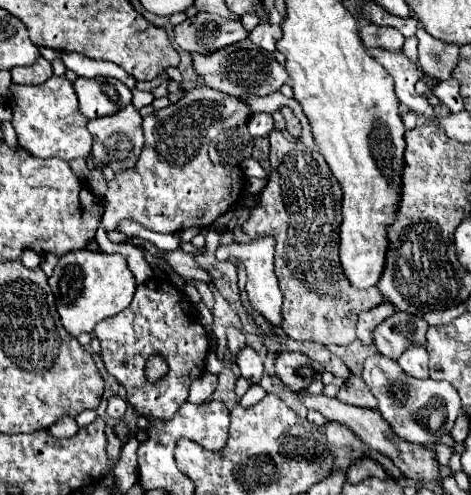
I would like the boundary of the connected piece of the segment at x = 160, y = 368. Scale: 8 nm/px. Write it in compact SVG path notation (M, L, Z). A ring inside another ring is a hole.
M153 354L147 362L147 382L157 382L159 378L163 378L163 374L167 374L167 362L163 362L163 358L159 358L159 354Z

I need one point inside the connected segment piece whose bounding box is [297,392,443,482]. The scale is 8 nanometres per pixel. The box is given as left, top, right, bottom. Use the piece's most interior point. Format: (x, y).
(417, 462)

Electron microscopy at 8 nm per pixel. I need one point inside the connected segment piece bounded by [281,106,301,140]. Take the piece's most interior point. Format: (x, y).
(293, 127)

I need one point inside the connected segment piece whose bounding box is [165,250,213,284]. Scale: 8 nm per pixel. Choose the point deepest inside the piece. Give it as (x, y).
(183, 263)

